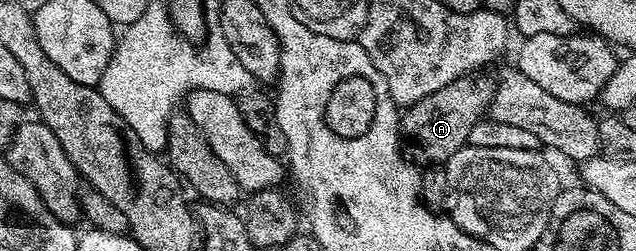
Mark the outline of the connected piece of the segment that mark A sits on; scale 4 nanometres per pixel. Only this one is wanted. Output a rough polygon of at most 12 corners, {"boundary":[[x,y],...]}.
{"boundary":[[494,75],[456,78],[402,111],[418,167],[444,165],[488,115]]}

